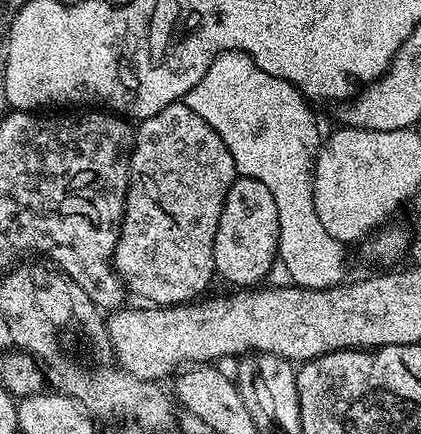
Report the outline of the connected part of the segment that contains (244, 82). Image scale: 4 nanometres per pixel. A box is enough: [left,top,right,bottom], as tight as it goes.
[185,52,344,290]

